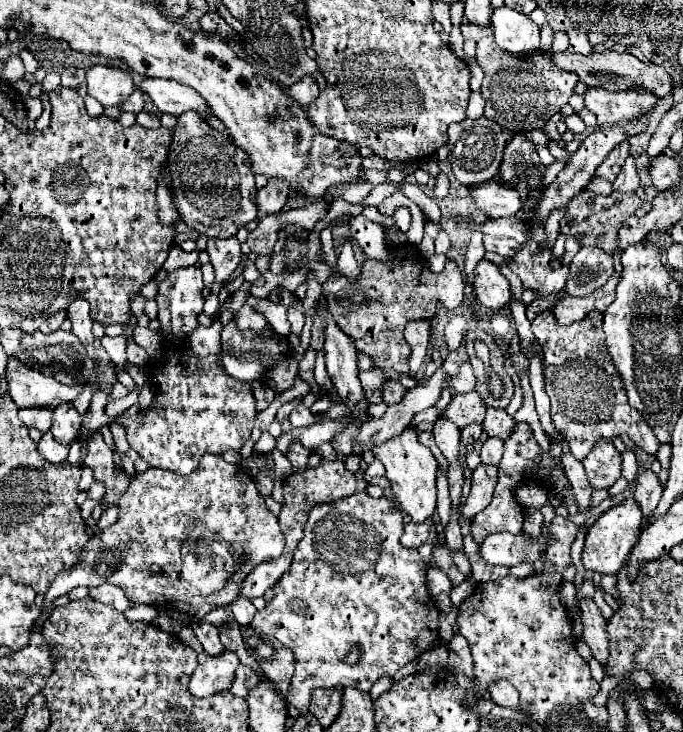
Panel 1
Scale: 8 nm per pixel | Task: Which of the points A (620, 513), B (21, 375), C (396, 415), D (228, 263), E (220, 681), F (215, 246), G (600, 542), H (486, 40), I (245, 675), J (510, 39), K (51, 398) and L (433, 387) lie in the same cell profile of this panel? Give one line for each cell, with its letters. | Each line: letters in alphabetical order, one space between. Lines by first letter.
A G
B K
C L
D F
E
H
I
J

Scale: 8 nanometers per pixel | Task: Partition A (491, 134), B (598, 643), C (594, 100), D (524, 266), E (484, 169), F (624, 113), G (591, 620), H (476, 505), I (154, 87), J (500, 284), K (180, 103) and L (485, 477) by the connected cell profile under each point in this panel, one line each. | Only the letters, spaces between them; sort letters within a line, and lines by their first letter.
A E
B G
C F
D
H L
I K
J

